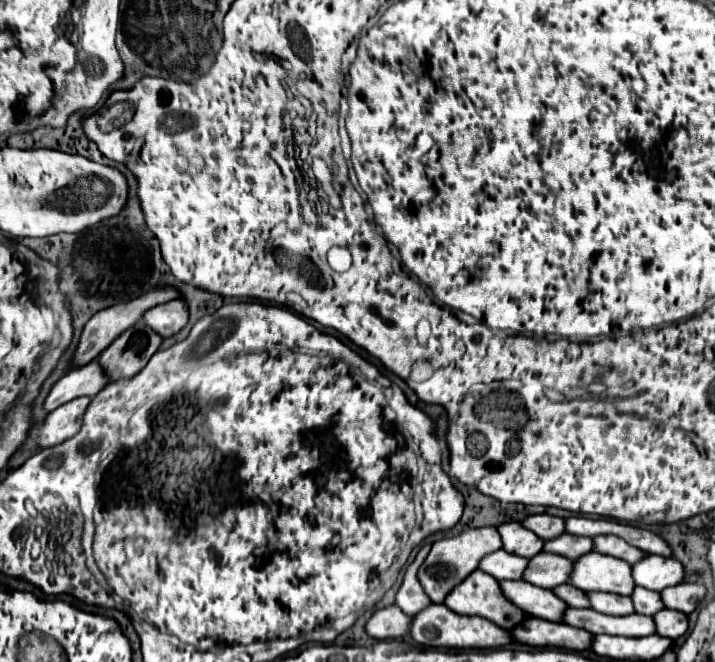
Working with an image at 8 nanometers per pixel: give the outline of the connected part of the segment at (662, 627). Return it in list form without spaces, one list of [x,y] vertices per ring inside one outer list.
[[[661,610],[653,616],[655,620],[655,630],[659,636],[665,636],[665,638],[679,638],[687,632],[687,614],[683,612],[677,612],[677,610]]]

